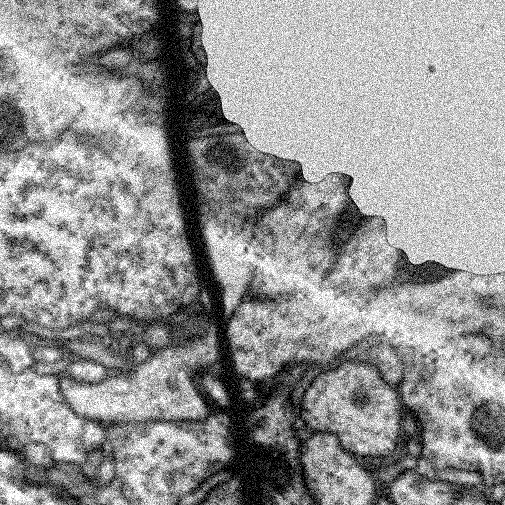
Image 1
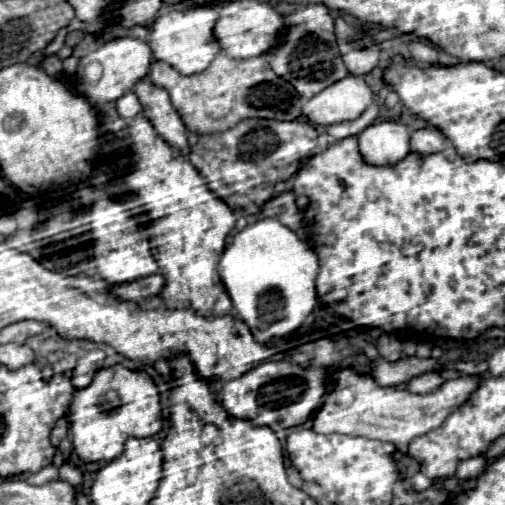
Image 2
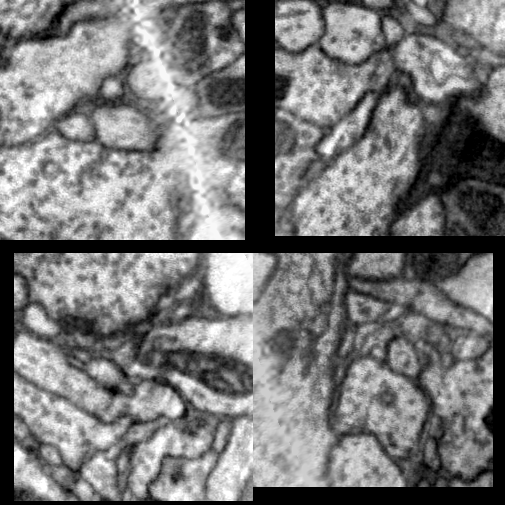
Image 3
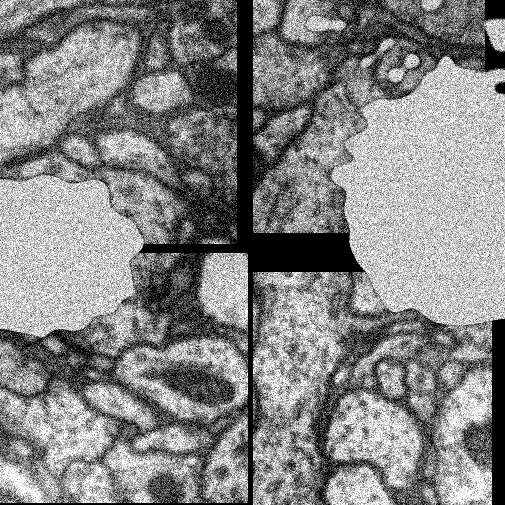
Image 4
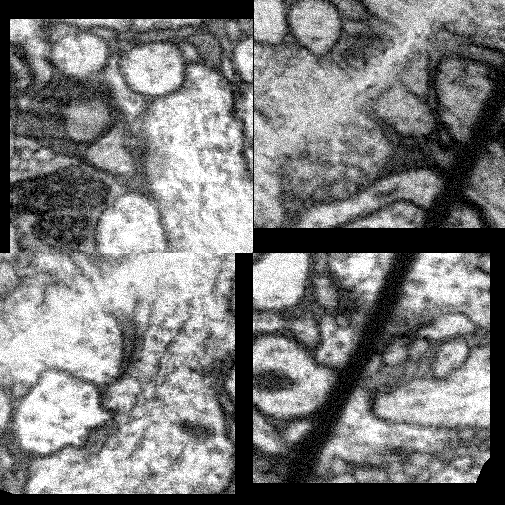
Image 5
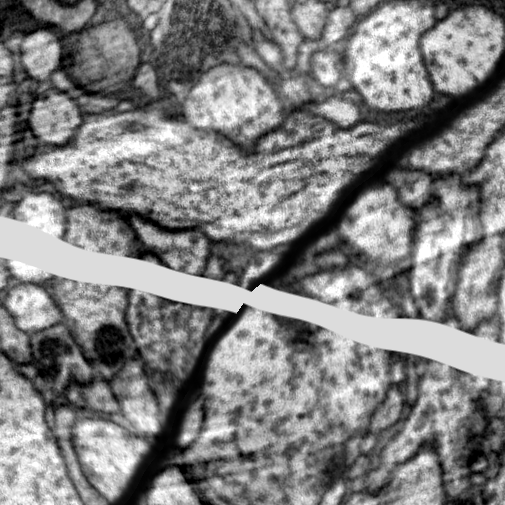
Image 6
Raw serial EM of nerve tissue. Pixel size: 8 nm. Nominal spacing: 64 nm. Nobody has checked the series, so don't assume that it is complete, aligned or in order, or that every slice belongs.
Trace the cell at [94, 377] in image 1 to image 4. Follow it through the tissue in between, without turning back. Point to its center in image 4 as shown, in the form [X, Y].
[107, 398]

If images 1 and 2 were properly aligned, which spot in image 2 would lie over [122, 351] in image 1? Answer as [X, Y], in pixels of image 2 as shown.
[395, 362]

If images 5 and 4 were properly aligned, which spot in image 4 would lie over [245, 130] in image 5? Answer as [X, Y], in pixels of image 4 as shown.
[311, 93]

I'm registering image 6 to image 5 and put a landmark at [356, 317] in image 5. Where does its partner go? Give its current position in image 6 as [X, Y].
[309, 335]

